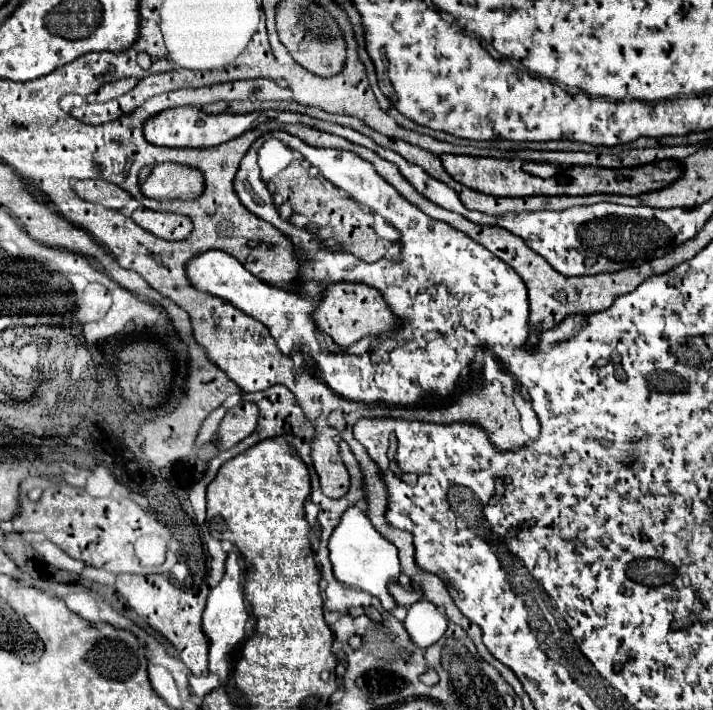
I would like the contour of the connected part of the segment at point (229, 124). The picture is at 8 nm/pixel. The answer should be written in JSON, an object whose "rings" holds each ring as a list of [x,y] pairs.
{"rings":[[[182,105],[182,107],[164,109],[148,117],[144,121],[144,137],[148,139],[148,143],[162,145],[162,147],[216,147],[234,137],[240,137],[252,127],[254,127],[254,113],[208,115],[194,105]]]}

